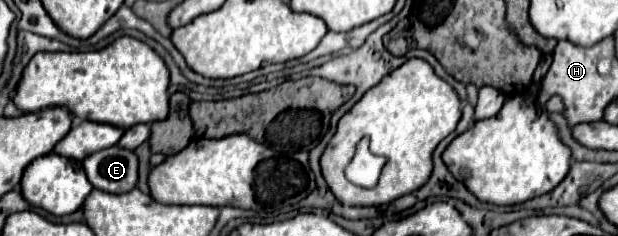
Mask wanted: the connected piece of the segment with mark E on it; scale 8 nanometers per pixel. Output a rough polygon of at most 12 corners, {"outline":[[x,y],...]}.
{"outline":[[111,146],[81,164],[93,188],[135,188],[137,158]]}

